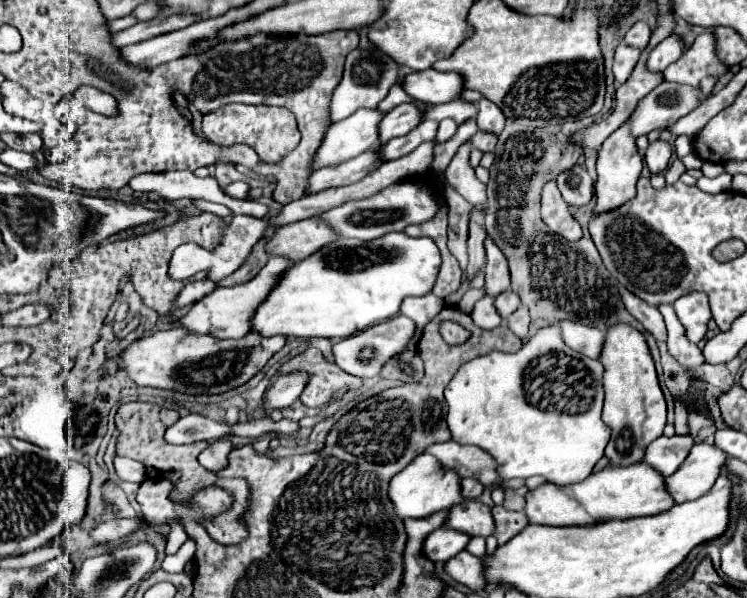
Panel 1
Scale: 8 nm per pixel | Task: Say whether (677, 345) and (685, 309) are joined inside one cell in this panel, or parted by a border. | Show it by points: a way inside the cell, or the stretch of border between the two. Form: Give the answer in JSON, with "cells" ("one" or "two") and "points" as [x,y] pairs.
{"cells":"two","points":[[672,304],[672,307],[674,308],[674,311],[676,312],[676,315],[678,316],[680,323],[684,326],[686,337],[692,343],[696,344]]}

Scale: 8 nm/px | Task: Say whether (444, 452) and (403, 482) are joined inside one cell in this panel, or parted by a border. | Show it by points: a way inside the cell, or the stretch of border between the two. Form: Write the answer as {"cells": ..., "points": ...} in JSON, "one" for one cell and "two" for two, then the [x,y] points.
{"cells":"two","points":[[425,452],[429,453],[430,455],[433,455],[436,458],[437,464],[439,464],[439,466],[443,470],[454,470],[461,478]]}

